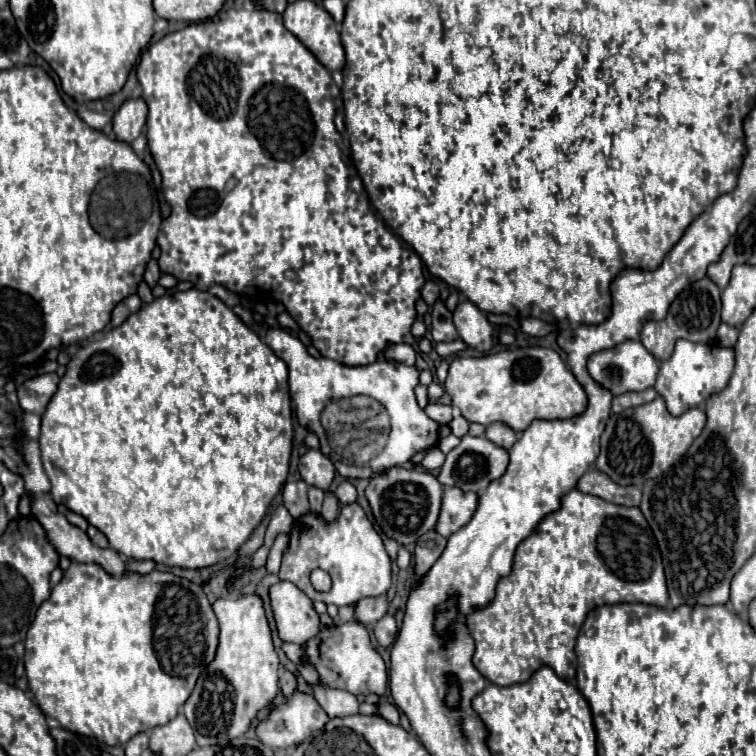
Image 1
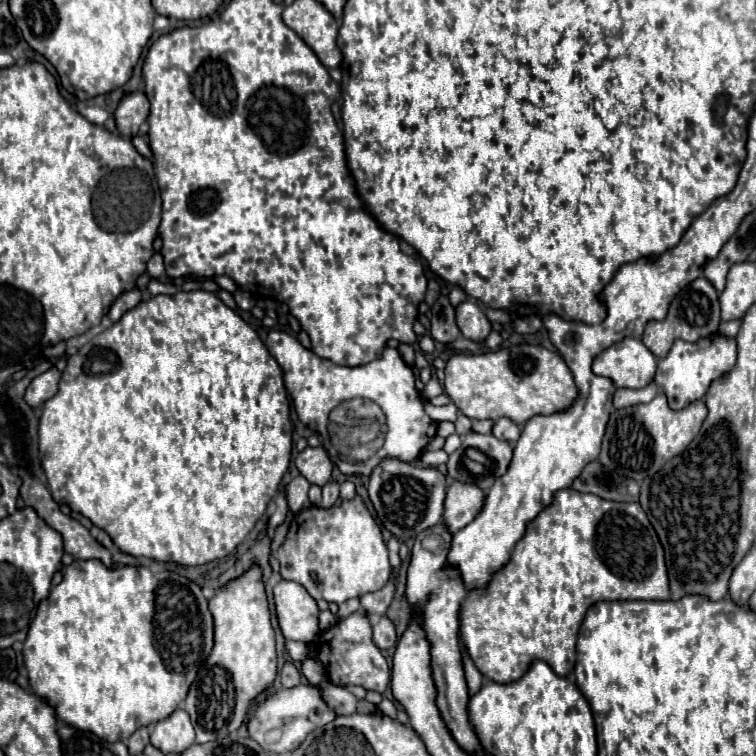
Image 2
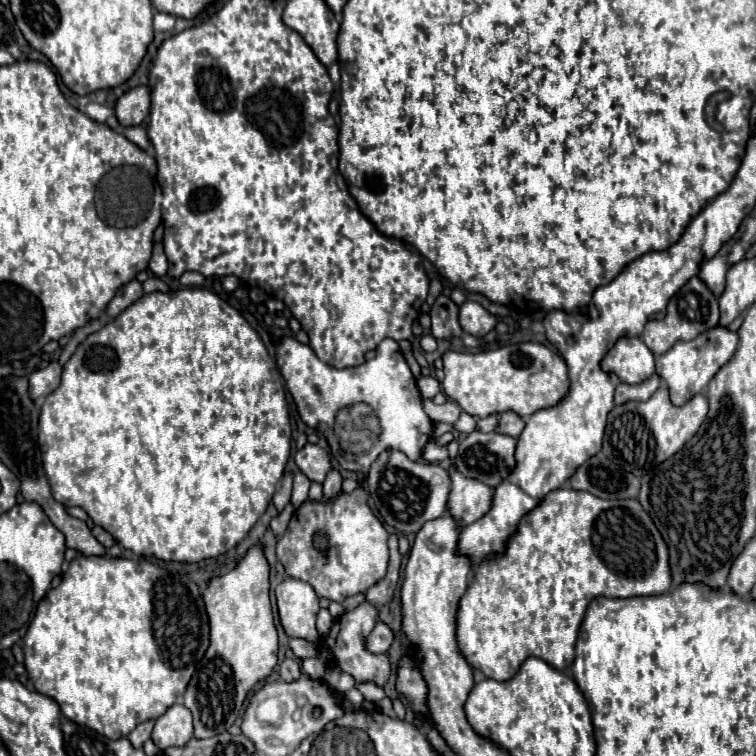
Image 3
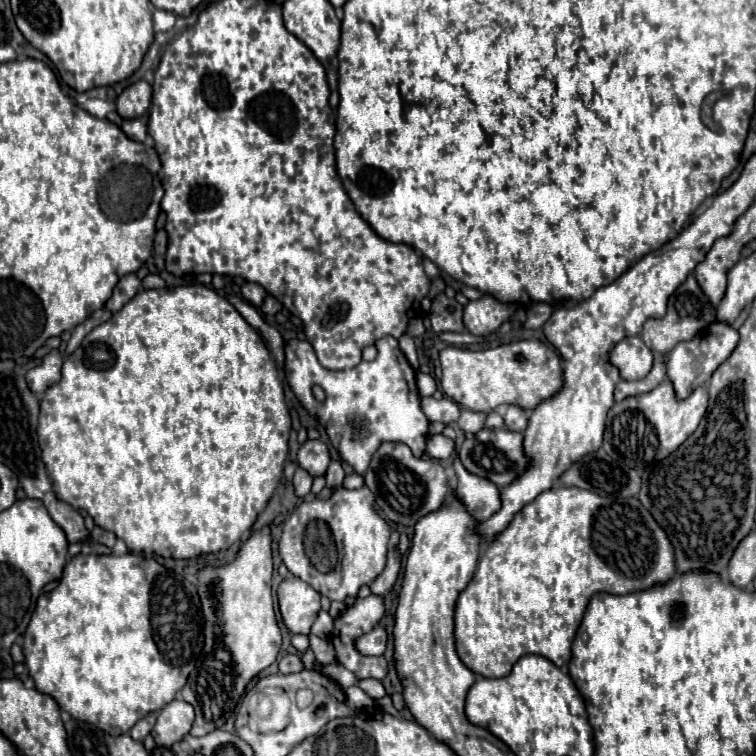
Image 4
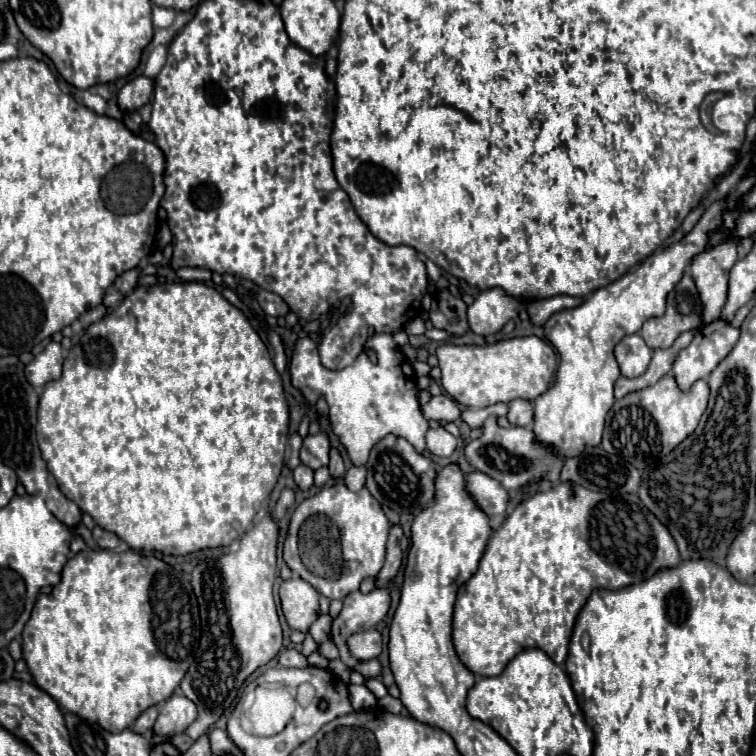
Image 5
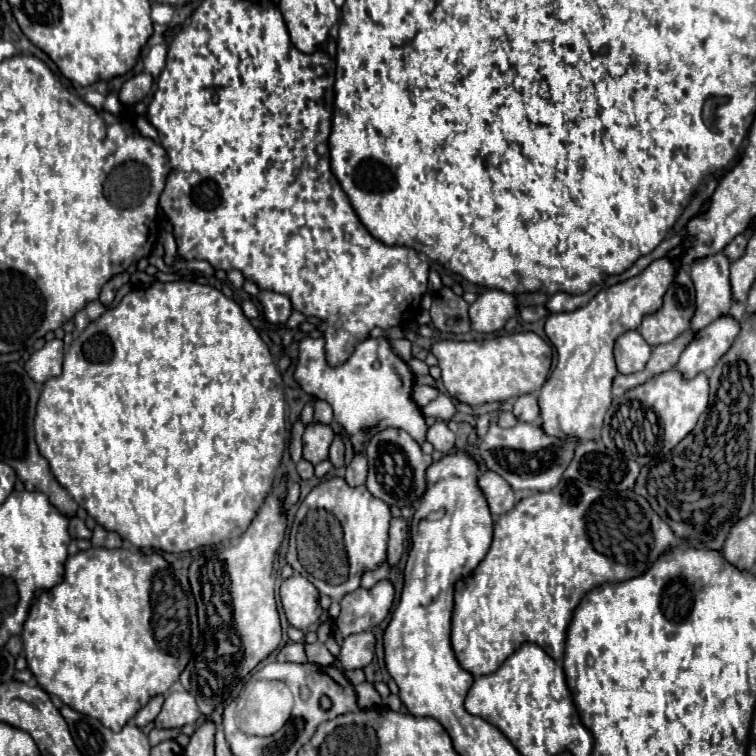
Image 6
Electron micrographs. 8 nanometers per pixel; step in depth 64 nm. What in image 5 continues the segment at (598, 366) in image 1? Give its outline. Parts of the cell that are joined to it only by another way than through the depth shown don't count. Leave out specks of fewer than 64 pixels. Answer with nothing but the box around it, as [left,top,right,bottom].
[616,334,650,378]

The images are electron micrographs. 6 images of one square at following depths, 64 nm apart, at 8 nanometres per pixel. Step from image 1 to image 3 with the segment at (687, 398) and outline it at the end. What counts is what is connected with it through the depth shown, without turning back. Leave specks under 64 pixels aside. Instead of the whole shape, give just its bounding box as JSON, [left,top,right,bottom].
[656,326,738,406]

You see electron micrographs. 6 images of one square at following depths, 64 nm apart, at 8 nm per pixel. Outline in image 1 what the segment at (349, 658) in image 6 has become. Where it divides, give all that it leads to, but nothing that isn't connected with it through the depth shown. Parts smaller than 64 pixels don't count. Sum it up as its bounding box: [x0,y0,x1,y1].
[372,614,398,648]

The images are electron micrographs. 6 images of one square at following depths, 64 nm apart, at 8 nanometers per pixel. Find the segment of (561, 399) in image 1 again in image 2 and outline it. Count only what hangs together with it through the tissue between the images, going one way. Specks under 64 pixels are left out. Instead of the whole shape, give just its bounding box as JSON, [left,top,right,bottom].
[444,344,578,424]

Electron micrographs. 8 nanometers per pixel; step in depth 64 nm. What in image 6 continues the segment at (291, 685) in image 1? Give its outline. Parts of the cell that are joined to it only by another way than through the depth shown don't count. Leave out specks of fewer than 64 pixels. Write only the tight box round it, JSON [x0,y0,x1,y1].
[278,642,306,662]

